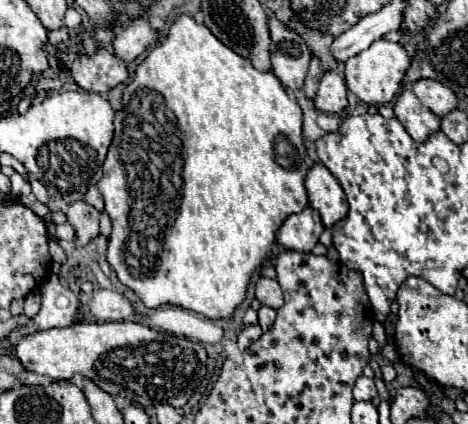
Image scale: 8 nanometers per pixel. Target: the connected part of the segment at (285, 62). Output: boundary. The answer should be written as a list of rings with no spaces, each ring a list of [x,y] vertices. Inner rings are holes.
[[[277,16],[269,18],[271,32],[271,68],[285,88],[303,88],[303,80],[309,68],[311,52],[305,40],[287,28]]]

